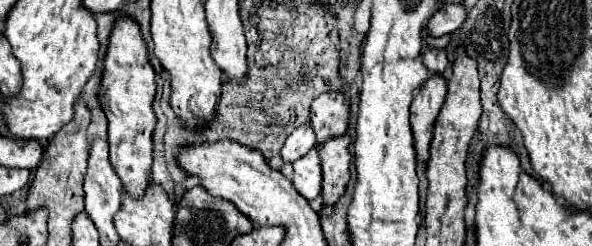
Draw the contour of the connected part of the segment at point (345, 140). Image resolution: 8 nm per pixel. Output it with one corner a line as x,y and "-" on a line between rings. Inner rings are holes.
339,136
333,138
333,142
325,142
319,150
321,168
323,168
323,184
321,184
321,196
325,206
333,206
345,192
345,186
349,182
349,144
351,138

